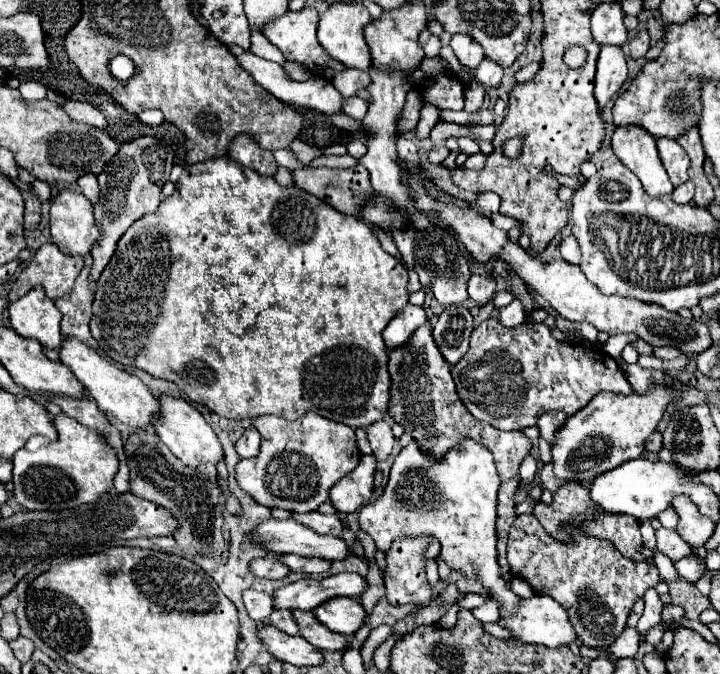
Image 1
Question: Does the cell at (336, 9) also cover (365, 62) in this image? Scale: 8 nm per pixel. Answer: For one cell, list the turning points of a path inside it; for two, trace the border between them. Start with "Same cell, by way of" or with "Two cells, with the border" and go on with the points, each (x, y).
Same cell, by way of (345, 36)

